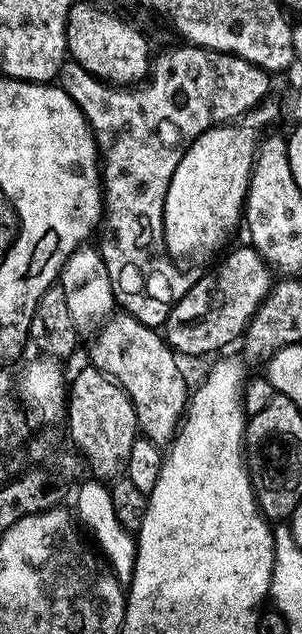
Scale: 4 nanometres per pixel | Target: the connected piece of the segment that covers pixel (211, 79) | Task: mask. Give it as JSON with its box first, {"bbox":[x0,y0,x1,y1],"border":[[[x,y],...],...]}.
{"bbox":[57,44,272,327],"border":[[[180,44],[176,50],[167,50],[163,55],[156,57],[151,63],[151,73],[142,84],[136,85],[134,88],[124,88],[121,86],[113,86],[106,82],[95,78],[89,72],[85,72],[85,68],[81,68],[81,64],[77,64],[73,60],[64,62],[59,70],[57,85],[61,87],[67,95],[77,104],[77,108],[81,108],[81,112],[85,116],[85,120],[91,125],[91,130],[99,143],[100,151],[119,150],[119,155],[115,158],[115,171],[111,174],[111,187],[105,190],[105,228],[100,229],[97,234],[97,249],[102,258],[107,259],[107,267],[109,268],[109,276],[113,284],[113,292],[115,293],[116,303],[126,313],[131,314],[137,320],[141,320],[141,324],[162,327],[166,322],[171,309],[177,304],[177,300],[181,300],[181,296],[185,296],[185,292],[189,292],[191,282],[185,280],[179,274],[167,274],[171,270],[172,255],[167,253],[167,245],[165,244],[165,236],[163,235],[163,209],[165,208],[165,192],[169,192],[169,180],[173,180],[173,172],[177,172],[177,164],[181,164],[181,156],[191,147],[193,140],[197,140],[197,136],[201,136],[206,130],[210,130],[216,124],[227,124],[232,120],[242,119],[248,110],[259,105],[268,97],[267,94],[271,90],[272,75],[267,73],[257,64],[250,63],[249,60],[242,59],[241,56],[235,54],[227,54],[225,51],[200,49],[190,44]]]}

